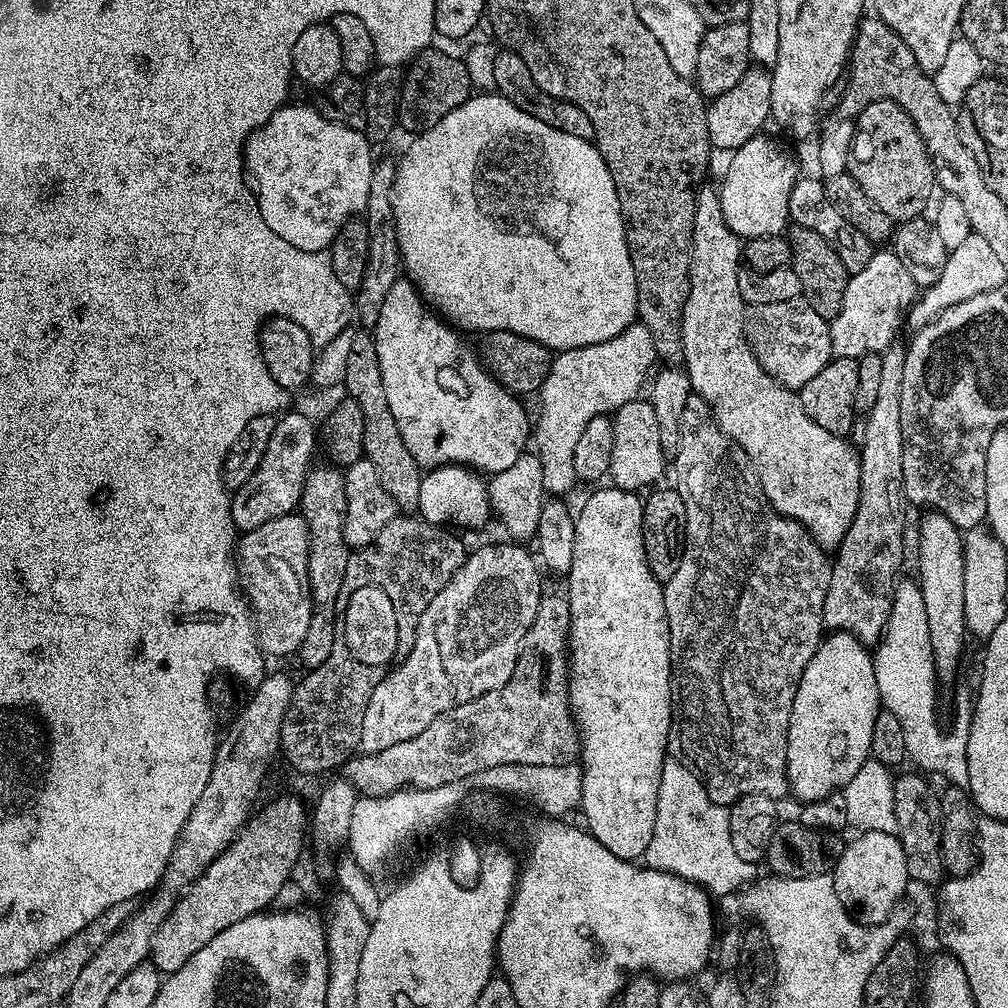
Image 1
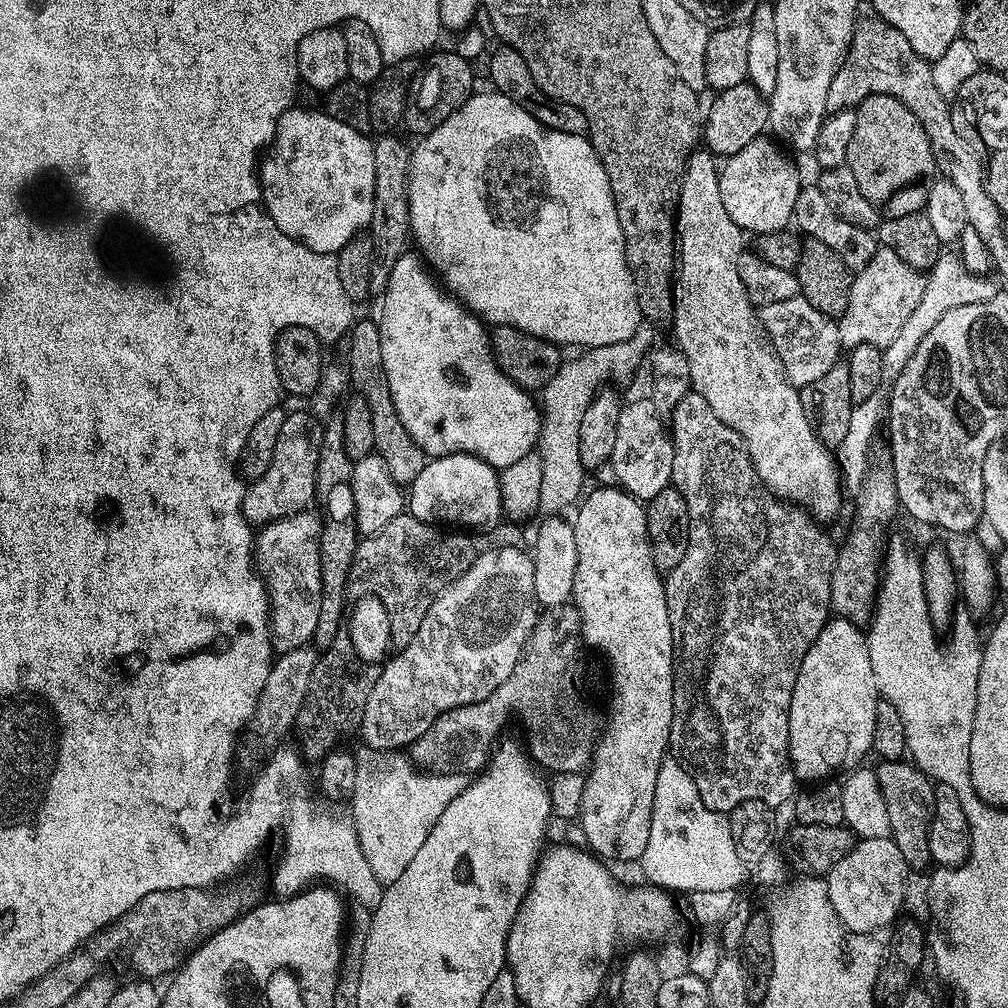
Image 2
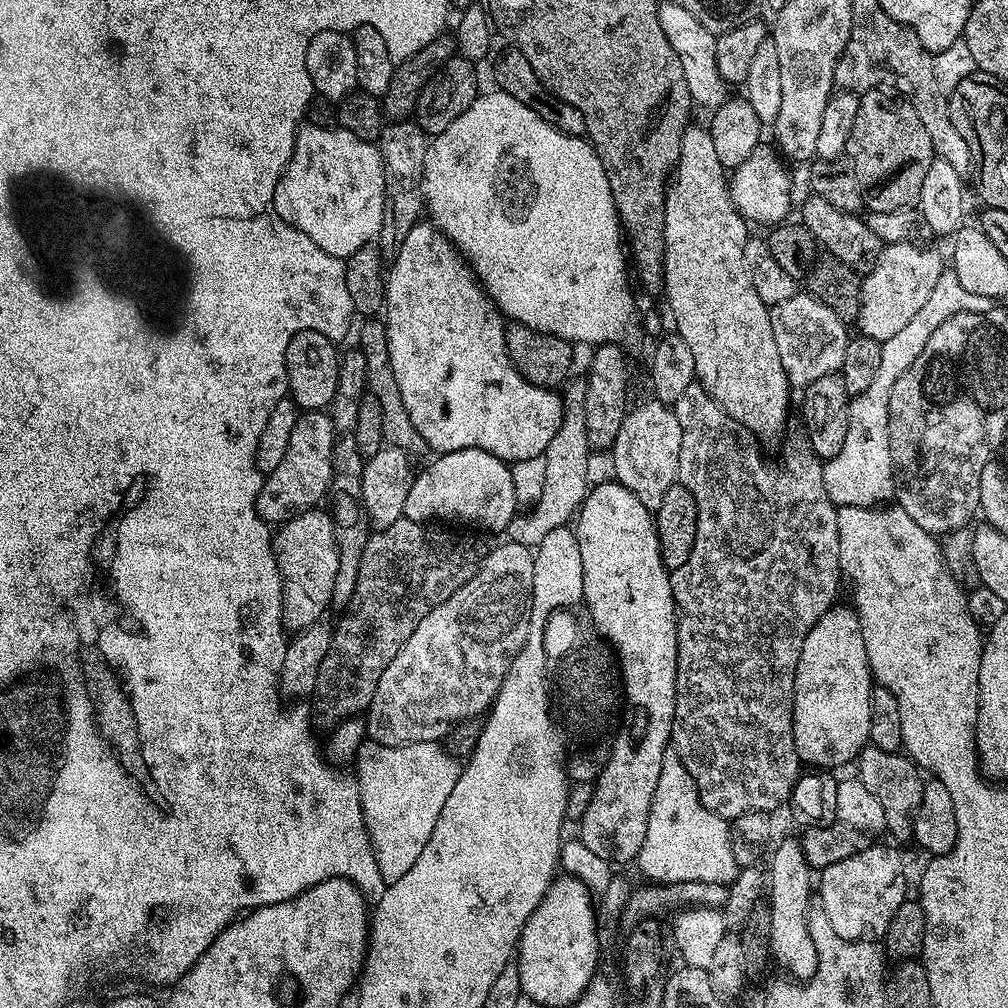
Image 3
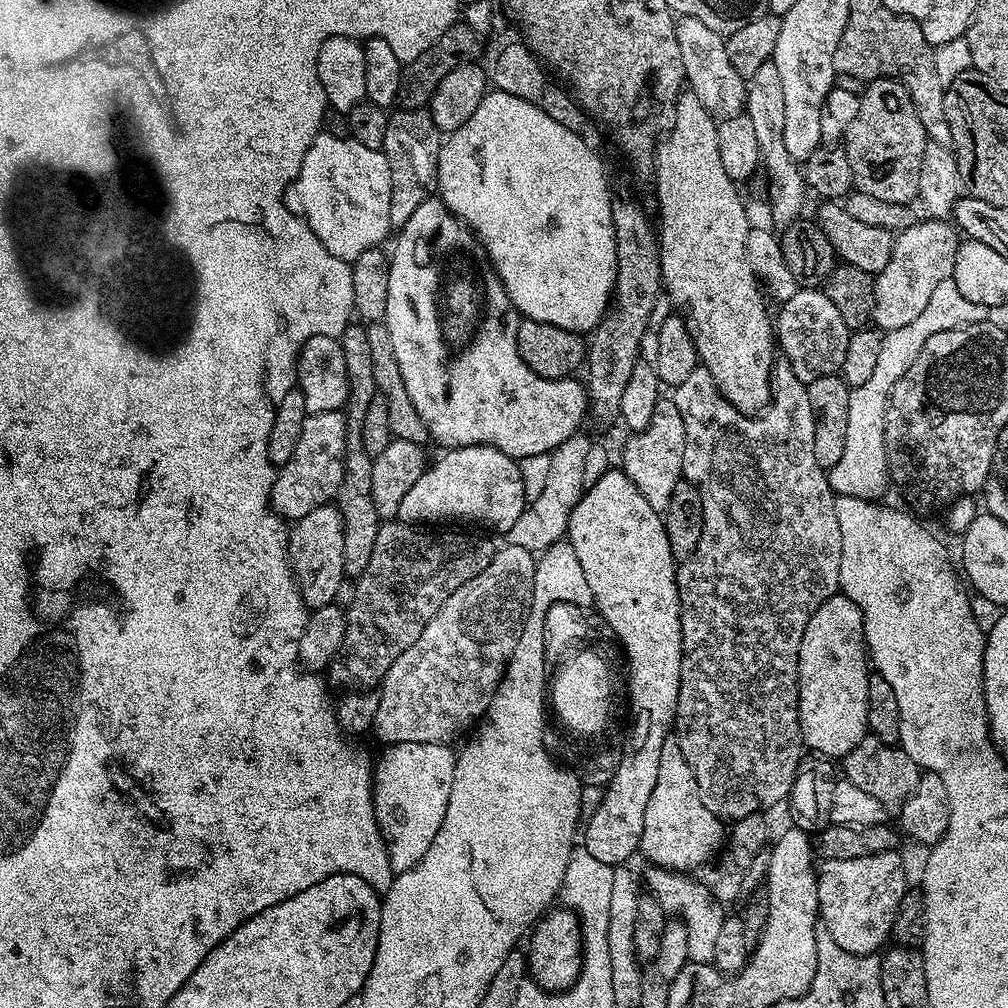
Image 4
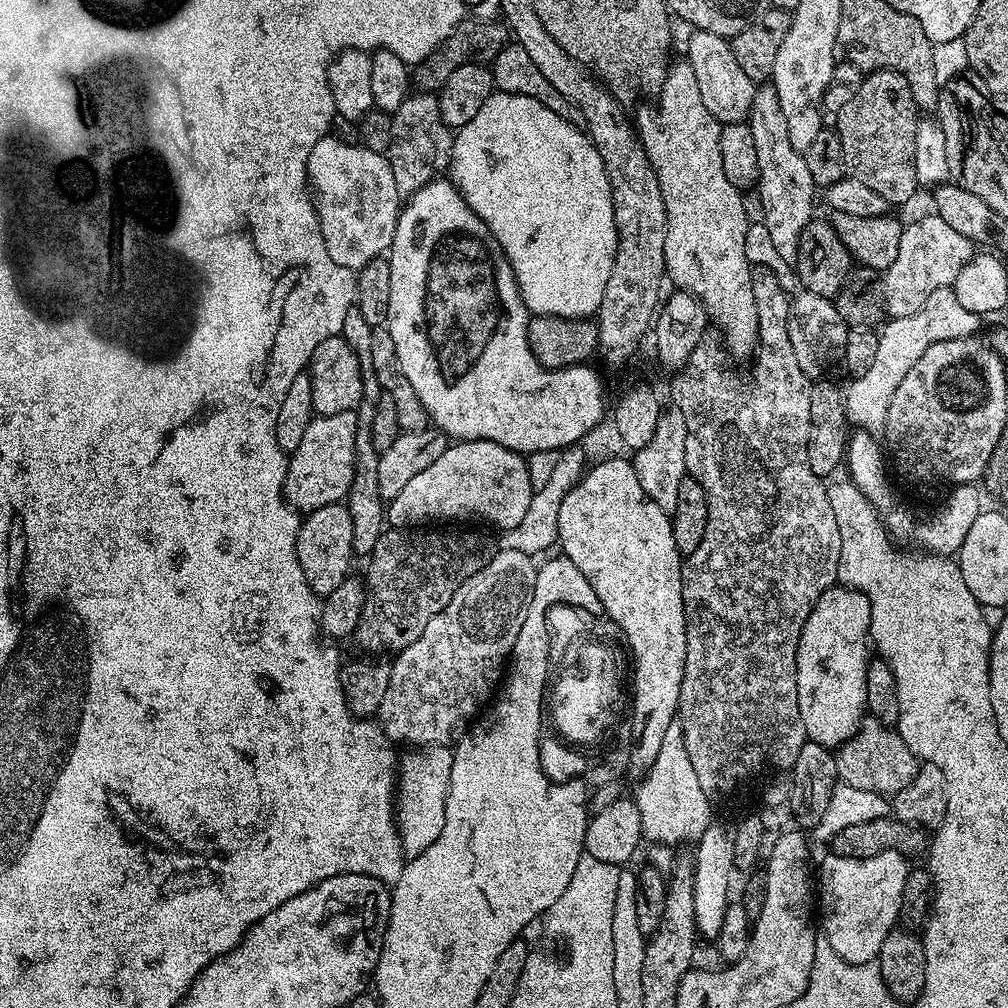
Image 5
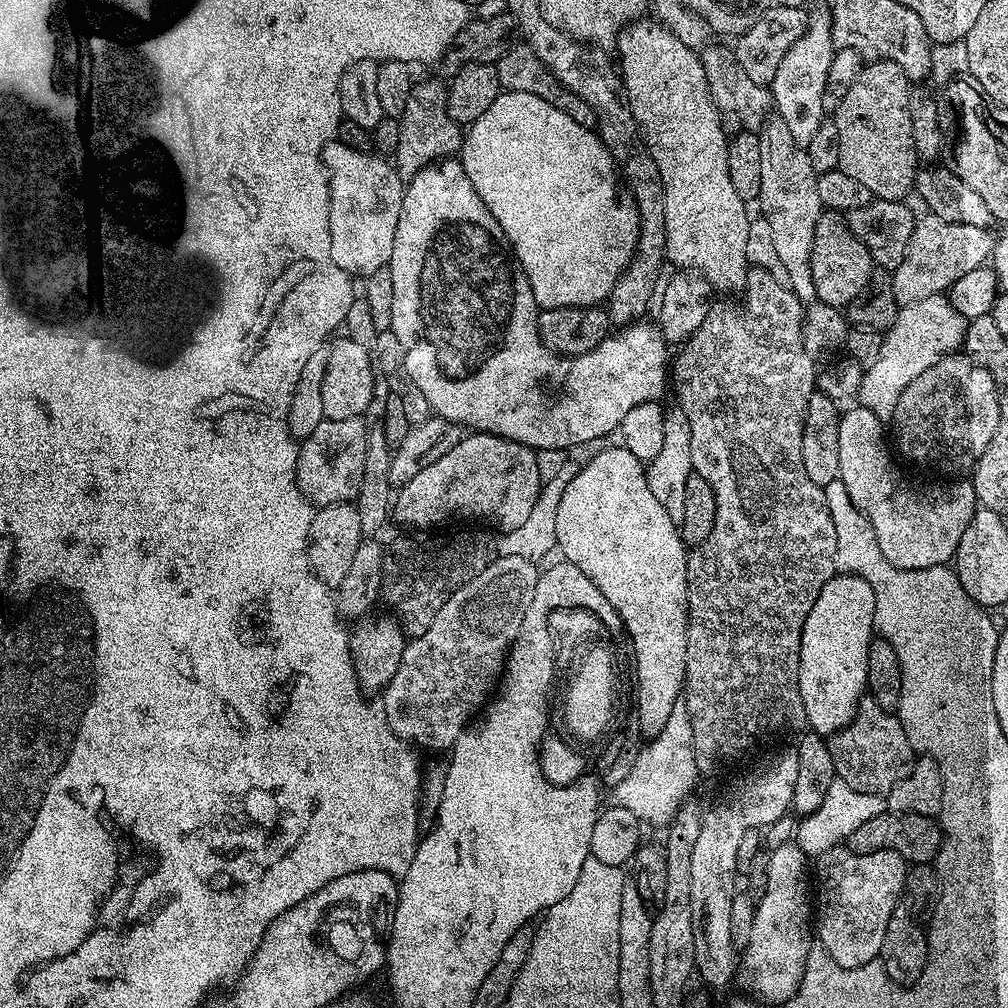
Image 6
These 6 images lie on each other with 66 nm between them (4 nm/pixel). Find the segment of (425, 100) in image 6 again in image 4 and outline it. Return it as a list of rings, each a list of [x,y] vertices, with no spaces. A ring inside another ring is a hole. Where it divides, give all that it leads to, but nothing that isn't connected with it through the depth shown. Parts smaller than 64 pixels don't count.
[[[427,107],[400,108],[388,117],[383,146],[386,162],[390,162],[390,222],[398,230],[418,210],[423,200],[429,199],[436,183],[436,167],[442,143],[442,133],[434,126]]]

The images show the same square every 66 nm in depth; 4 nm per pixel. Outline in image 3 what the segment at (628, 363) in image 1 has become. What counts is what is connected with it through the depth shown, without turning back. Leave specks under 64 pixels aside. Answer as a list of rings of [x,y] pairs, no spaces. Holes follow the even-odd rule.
[[[579,387],[563,393],[564,417],[562,426],[558,426],[558,434],[550,438],[550,446],[546,446],[543,456],[546,458],[546,482],[542,486],[542,498],[531,505],[525,514],[518,514],[508,523],[506,536],[511,543],[521,544],[535,549],[550,534],[550,530],[565,527],[580,510],[585,496],[590,491],[588,484],[588,439],[586,438],[586,422],[584,421],[584,393]]]

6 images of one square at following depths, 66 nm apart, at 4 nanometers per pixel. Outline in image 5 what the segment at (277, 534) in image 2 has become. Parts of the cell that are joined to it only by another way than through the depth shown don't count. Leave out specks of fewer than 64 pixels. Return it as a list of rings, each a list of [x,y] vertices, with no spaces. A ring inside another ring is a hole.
[[[347,503],[322,506],[318,510],[307,513],[301,519],[300,533],[296,543],[296,557],[302,566],[302,574],[306,574],[306,582],[323,598],[329,596],[344,579],[349,576],[348,568],[354,561],[352,543],[354,542],[354,522],[350,522],[350,510]]]

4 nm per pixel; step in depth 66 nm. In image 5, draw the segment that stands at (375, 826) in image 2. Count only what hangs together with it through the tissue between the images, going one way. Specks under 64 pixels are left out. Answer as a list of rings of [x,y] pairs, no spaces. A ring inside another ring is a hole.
[[[443,744],[420,746],[407,752],[410,753],[403,755],[398,764],[394,811],[405,857],[412,859],[424,853],[442,832],[452,758]]]

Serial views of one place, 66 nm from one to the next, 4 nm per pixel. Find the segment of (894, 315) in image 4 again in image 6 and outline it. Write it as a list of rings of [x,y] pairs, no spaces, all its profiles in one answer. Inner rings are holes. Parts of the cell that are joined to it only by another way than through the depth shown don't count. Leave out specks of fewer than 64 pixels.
[[[931,214],[921,215],[914,226],[906,256],[902,258],[902,266],[891,273],[897,305],[922,302],[922,298],[947,293],[964,274],[985,267],[992,255],[994,243],[994,236],[990,233],[988,228],[942,222],[942,218]]]

